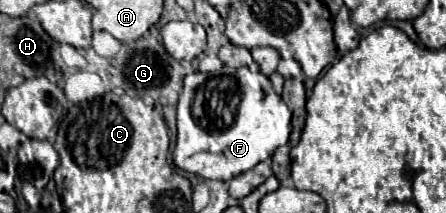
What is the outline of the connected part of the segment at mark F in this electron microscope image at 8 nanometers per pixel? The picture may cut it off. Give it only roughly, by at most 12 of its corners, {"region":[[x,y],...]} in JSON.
{"region":[[228,68],[240,98],[228,128],[218,80],[184,78],[178,168],[224,182],[288,142],[292,112],[268,78]]}

